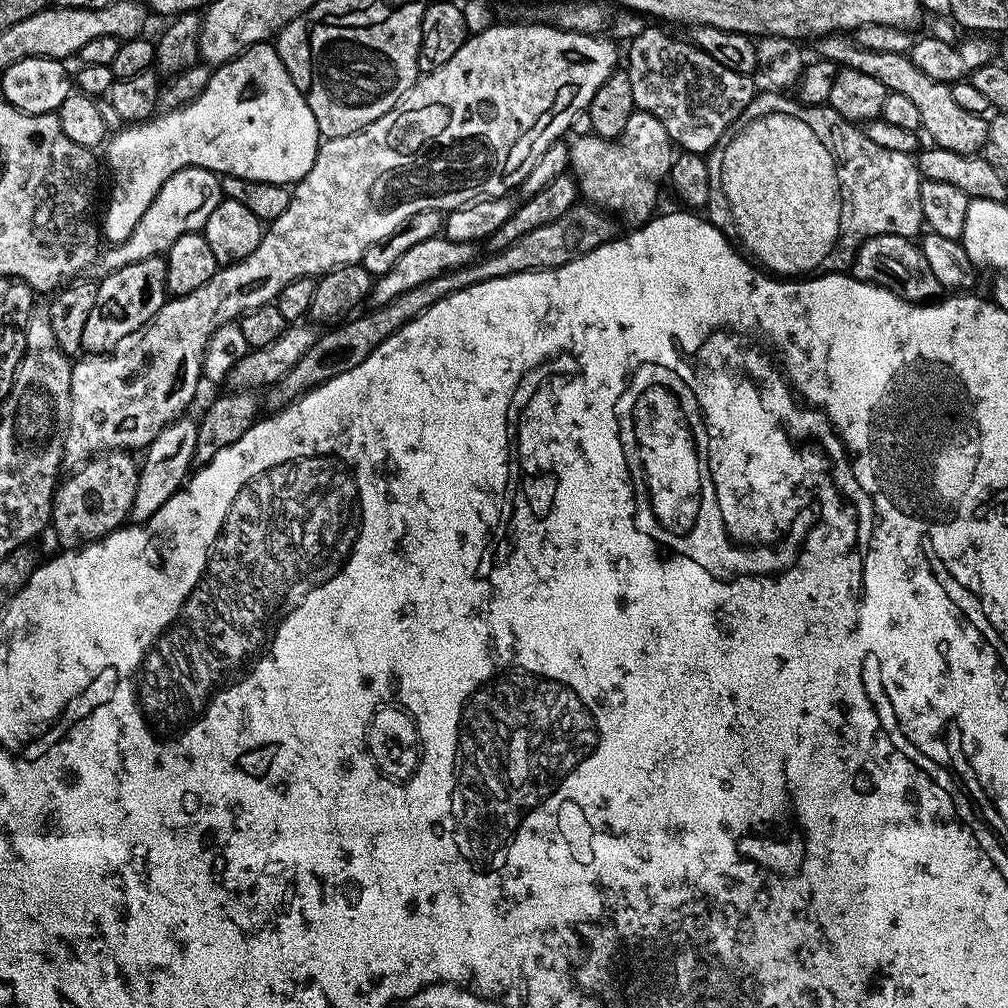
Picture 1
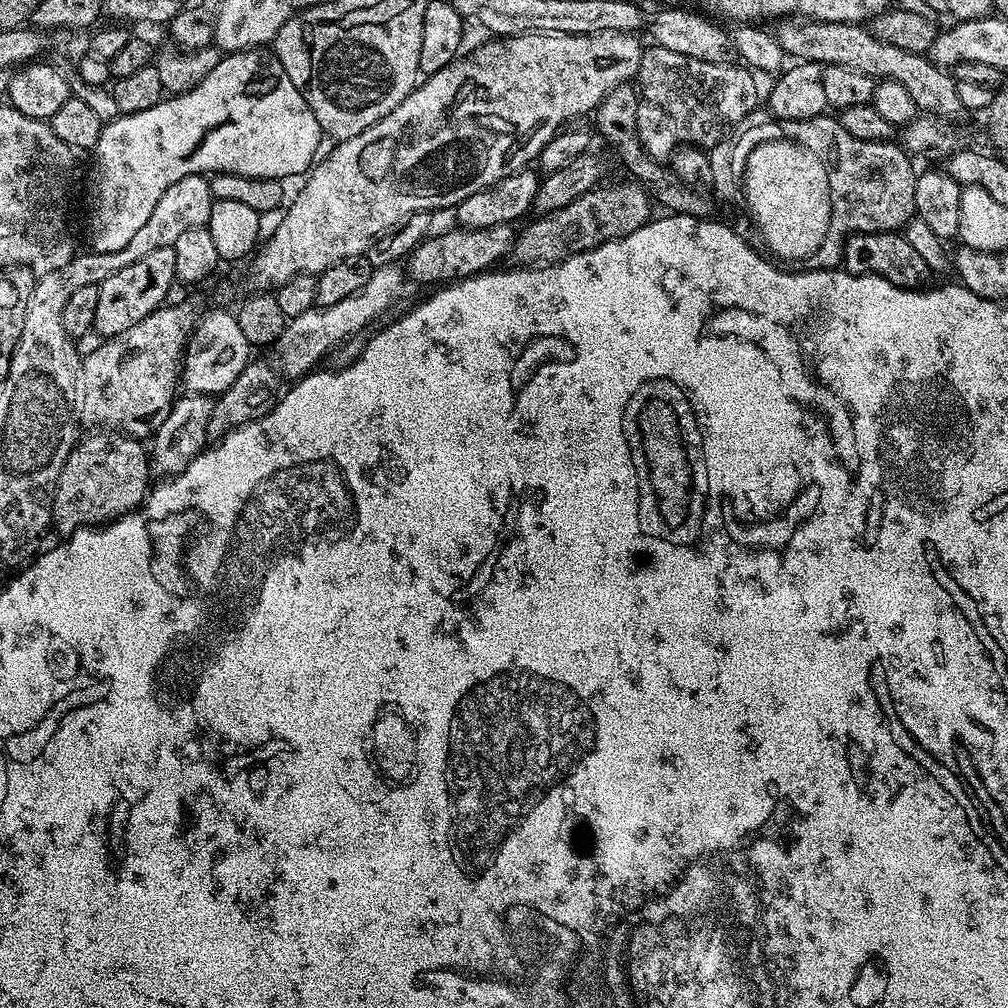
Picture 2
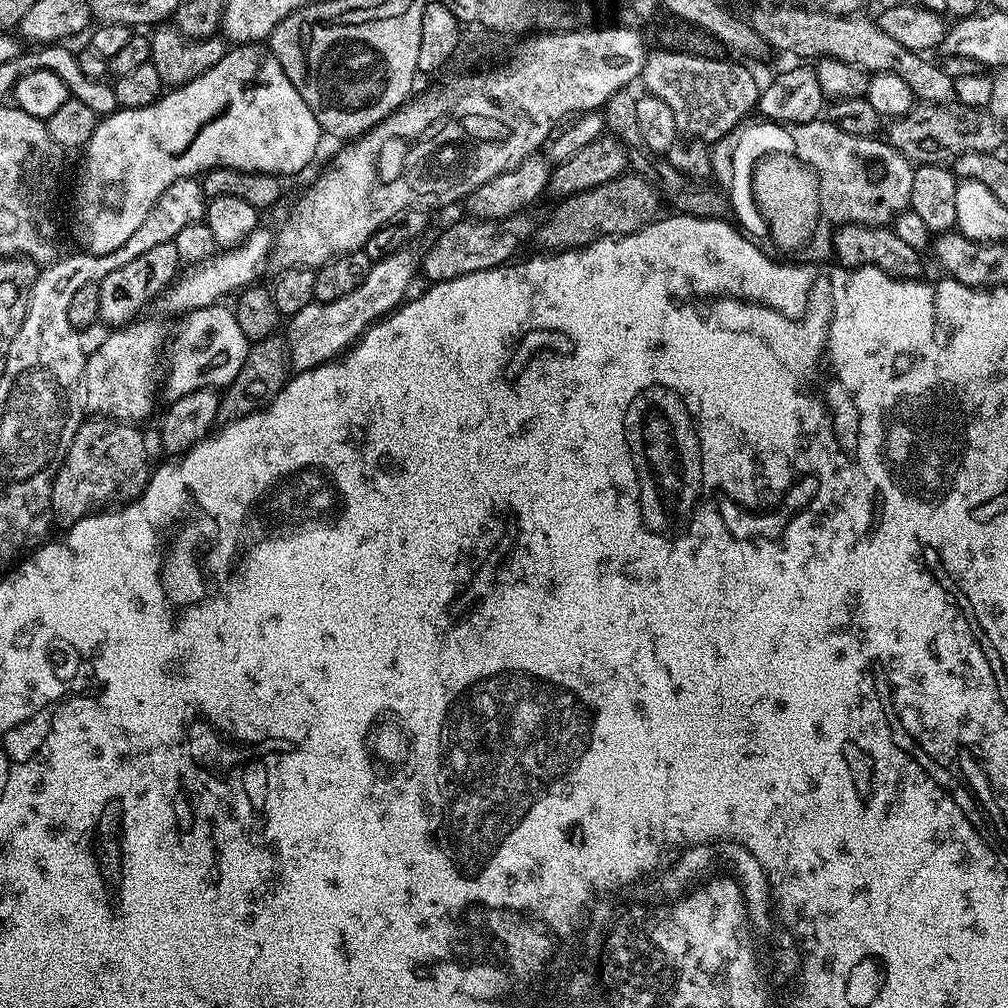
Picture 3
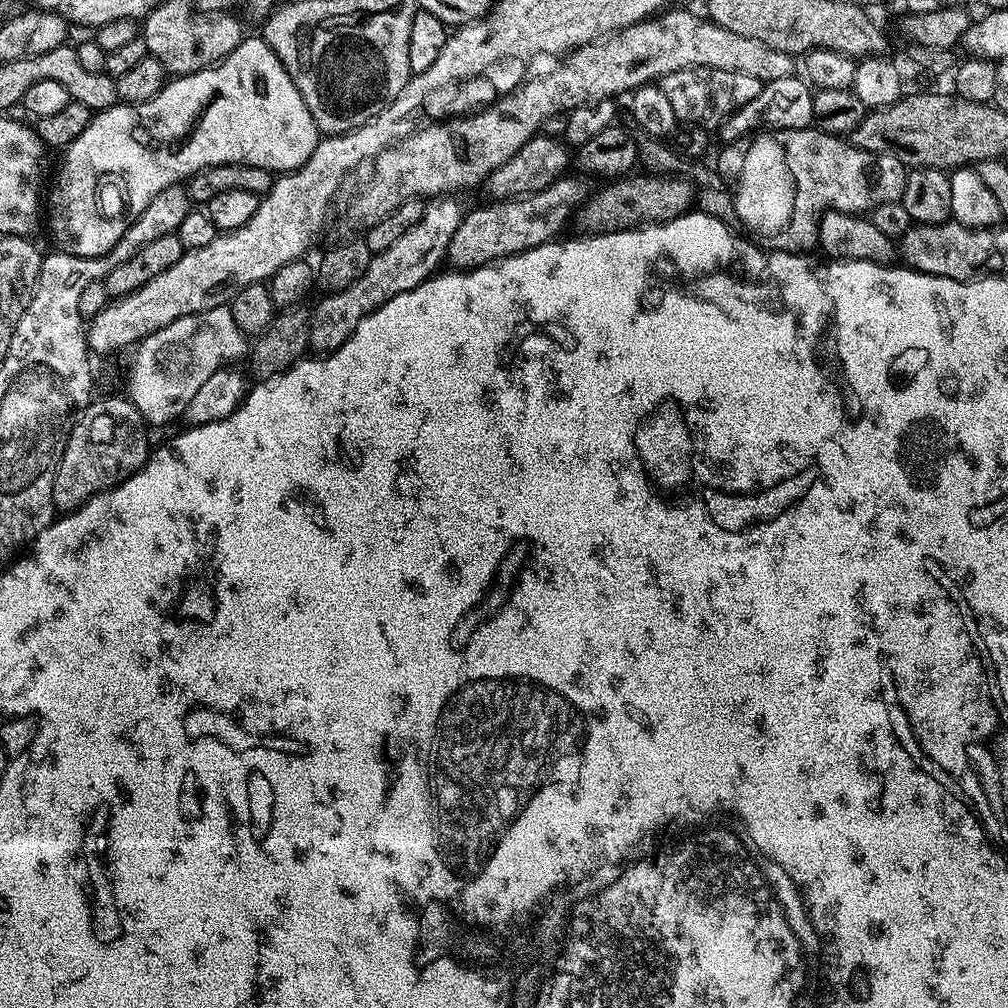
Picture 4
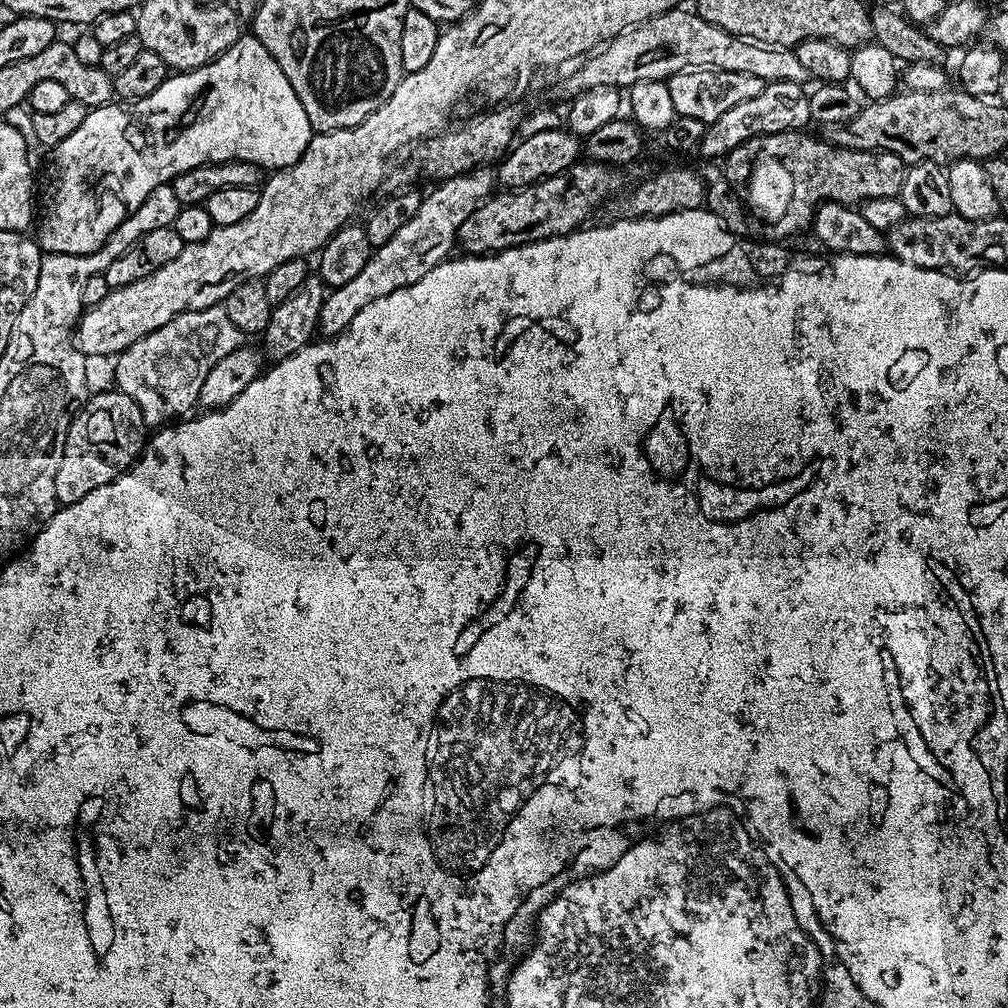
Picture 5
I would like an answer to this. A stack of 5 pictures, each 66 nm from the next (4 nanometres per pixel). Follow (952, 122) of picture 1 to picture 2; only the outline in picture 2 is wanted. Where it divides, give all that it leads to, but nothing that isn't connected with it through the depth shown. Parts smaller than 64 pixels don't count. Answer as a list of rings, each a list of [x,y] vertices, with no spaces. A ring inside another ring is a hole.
[[[785,18],[775,25],[774,35],[784,52],[800,62],[827,66],[850,66],[850,70],[858,70],[862,74],[880,80],[896,80],[914,98],[917,109],[921,113],[938,116],[949,122],[959,121],[966,109],[958,102],[955,77],[951,71],[938,64],[933,64],[927,55],[910,50],[902,50],[898,46],[889,46],[887,42],[878,42],[874,34],[868,32],[864,24],[847,24],[846,22],[822,22],[821,20],[804,20]]]

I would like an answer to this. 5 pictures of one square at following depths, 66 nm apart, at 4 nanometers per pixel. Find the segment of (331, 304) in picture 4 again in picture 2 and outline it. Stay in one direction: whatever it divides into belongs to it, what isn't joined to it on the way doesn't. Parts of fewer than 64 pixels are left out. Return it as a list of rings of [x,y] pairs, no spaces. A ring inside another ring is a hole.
[[[387,264],[381,268],[373,268],[366,286],[350,298],[342,298],[342,302],[334,302],[334,306],[317,307],[306,310],[306,314],[298,314],[287,321],[284,333],[277,338],[274,345],[276,356],[280,359],[279,367],[286,373],[289,381],[295,382],[301,376],[307,376],[317,367],[316,364],[325,359],[328,353],[336,348],[343,340],[361,333],[371,320],[376,319],[386,311],[400,296],[404,288],[406,272],[400,264]]]

